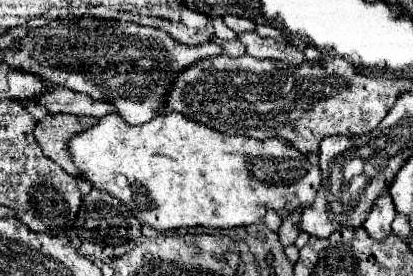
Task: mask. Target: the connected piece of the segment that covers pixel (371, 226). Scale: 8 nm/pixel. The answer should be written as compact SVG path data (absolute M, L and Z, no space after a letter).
M389 195L379 197L373 205L373 211L369 215L369 219L365 221L365 231L375 239L375 241L383 241L389 233L391 233L391 223L395 219L395 209L393 209L393 201Z

